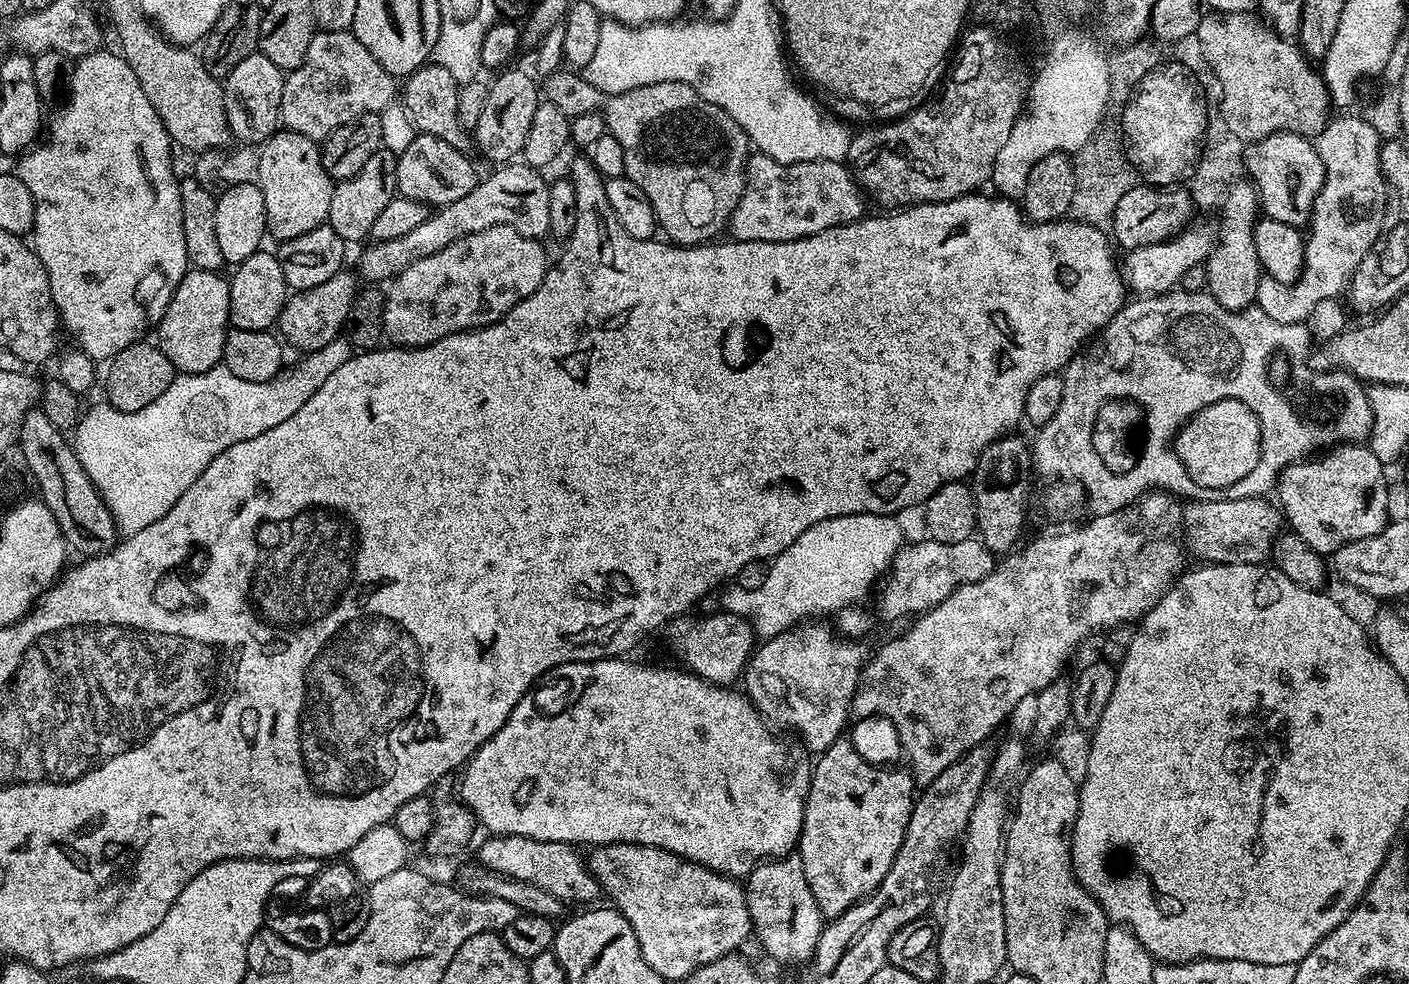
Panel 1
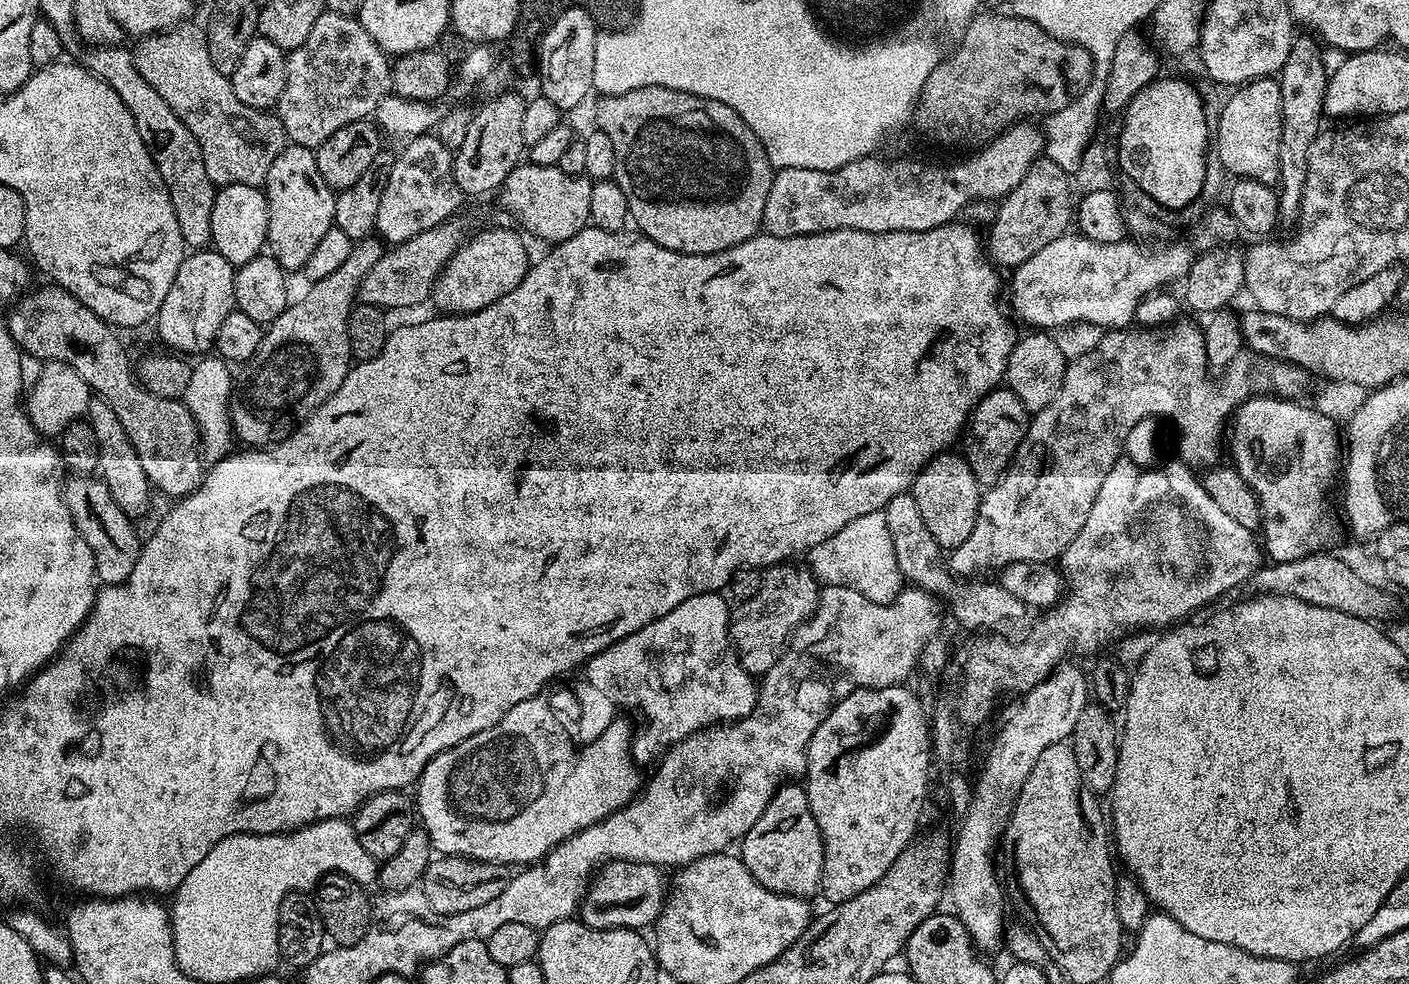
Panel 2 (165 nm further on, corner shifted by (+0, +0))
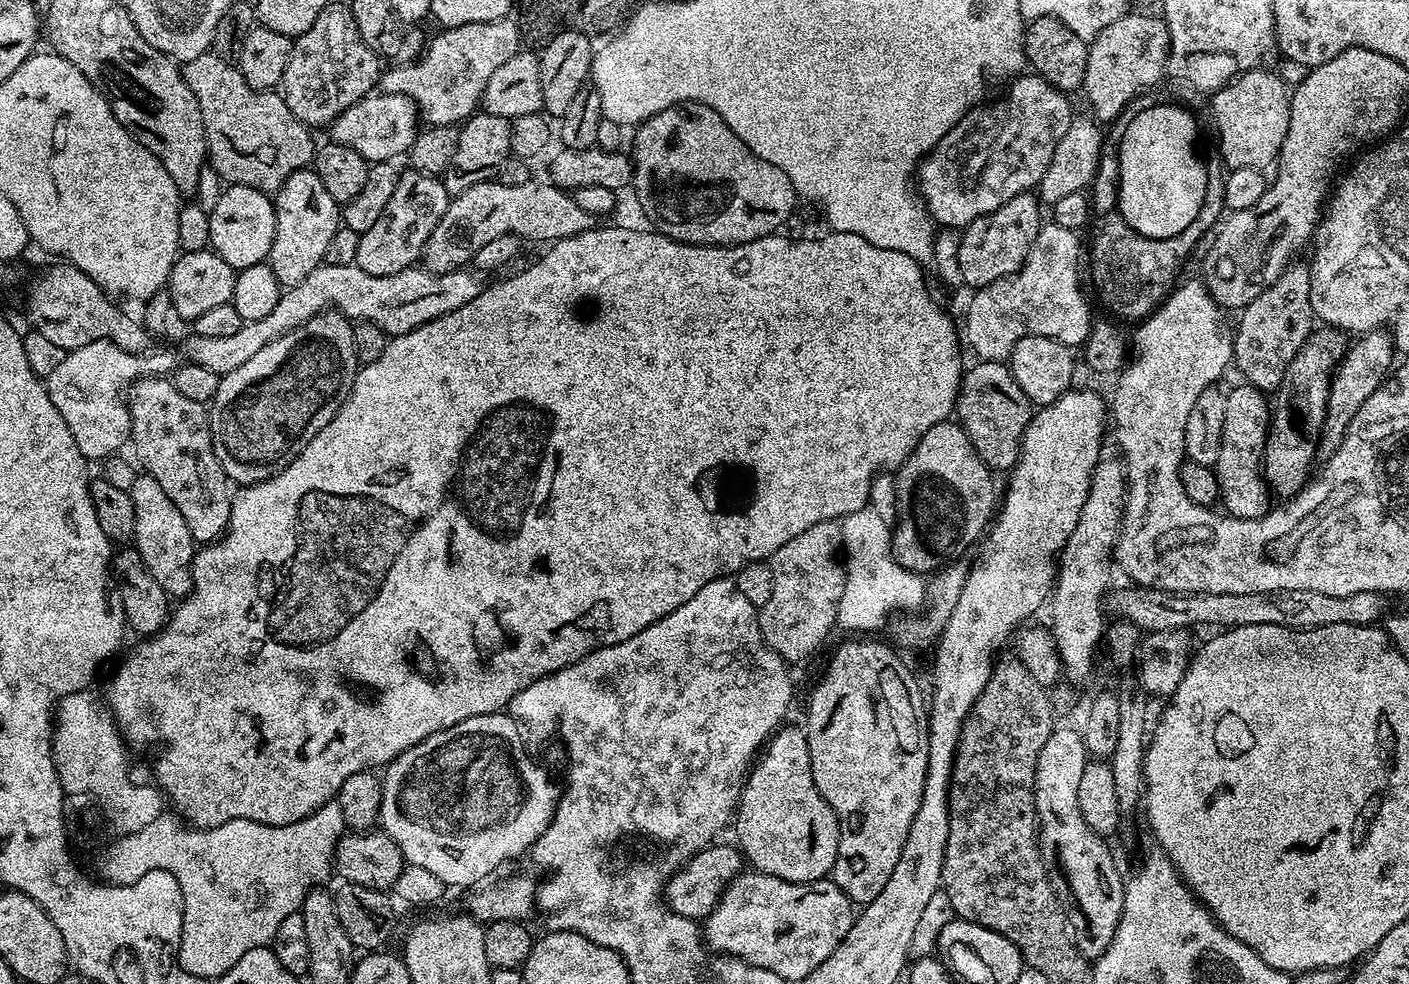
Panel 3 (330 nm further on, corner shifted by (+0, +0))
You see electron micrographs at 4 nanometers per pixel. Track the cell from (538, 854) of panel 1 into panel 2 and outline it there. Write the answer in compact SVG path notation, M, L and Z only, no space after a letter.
M609 860L593 875L588 891L580 901L578 918L594 930L634 928L655 925L664 908L666 876L655 864L634 864L629 860Z

